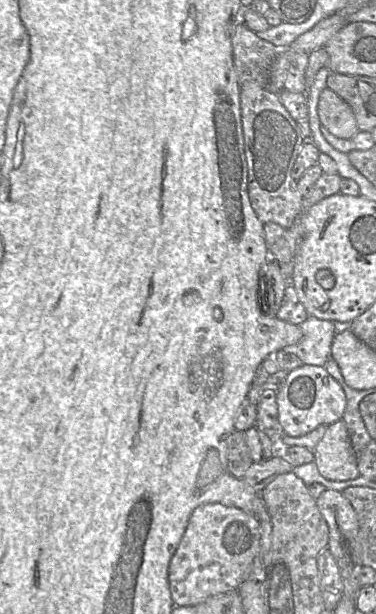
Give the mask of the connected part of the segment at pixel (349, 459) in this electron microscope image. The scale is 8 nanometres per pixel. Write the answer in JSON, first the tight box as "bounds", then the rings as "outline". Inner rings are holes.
{"bounds":[314,419,360,481],"outline":[[[342,419],[328,425],[314,450],[314,461],[320,474],[328,480],[346,481],[360,475],[348,429]]]}

